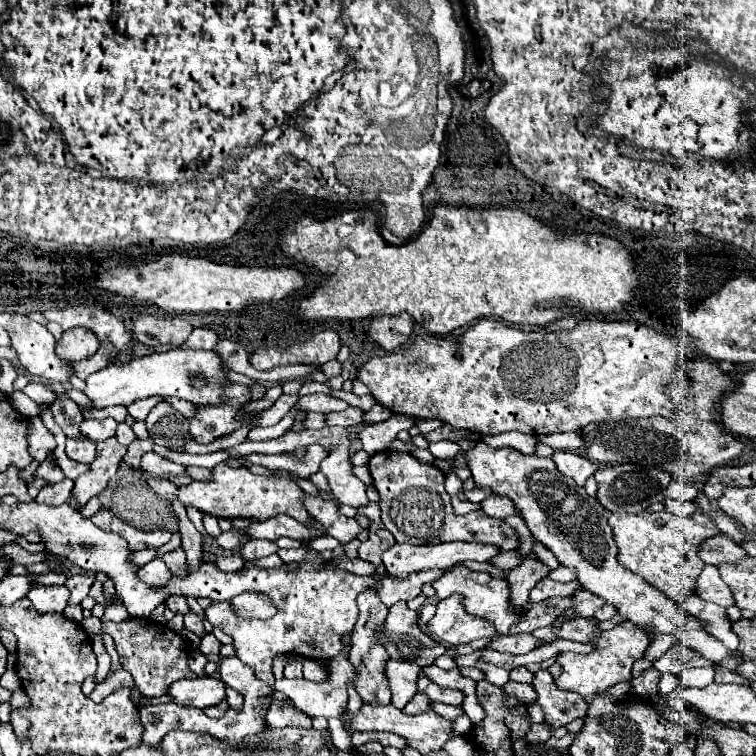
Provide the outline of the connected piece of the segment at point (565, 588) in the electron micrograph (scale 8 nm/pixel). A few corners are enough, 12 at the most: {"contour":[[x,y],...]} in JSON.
{"contour":[[544,578],[530,590],[530,602],[570,596],[580,584]]}

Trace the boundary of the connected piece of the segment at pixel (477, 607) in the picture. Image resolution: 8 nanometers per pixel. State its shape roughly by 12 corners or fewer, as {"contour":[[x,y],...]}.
{"contour":[[448,570],[436,598],[460,594],[464,608],[510,634],[528,608],[510,602],[506,578]]}

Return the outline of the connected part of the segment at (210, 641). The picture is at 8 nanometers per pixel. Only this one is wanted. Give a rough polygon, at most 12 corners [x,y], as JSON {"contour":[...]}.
{"contour":[[206,634],[200,642],[204,654],[218,654],[220,642],[214,634]]}

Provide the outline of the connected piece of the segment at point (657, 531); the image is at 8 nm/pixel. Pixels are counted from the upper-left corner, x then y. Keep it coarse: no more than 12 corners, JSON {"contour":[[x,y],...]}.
{"contour":[[670,512],[612,514],[618,562],[702,620],[728,650],[726,608],[696,596],[700,544],[718,536]]}

